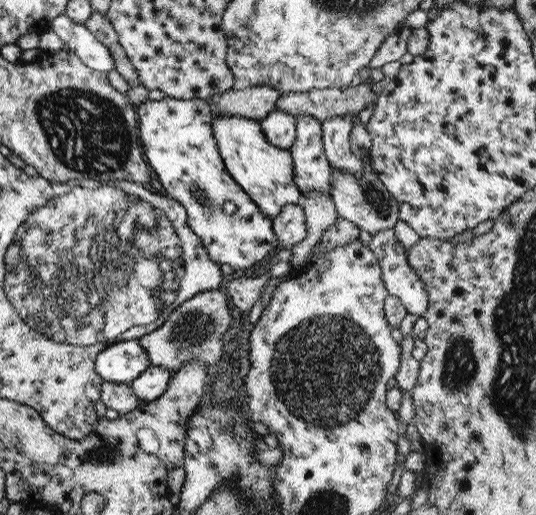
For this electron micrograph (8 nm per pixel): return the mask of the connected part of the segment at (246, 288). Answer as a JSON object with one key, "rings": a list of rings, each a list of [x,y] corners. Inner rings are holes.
{"rings":[[[248,274],[236,277],[226,284],[225,295],[240,312],[248,312],[252,308],[252,304],[259,300],[262,288],[269,279],[270,277],[266,274],[257,277]]]}

